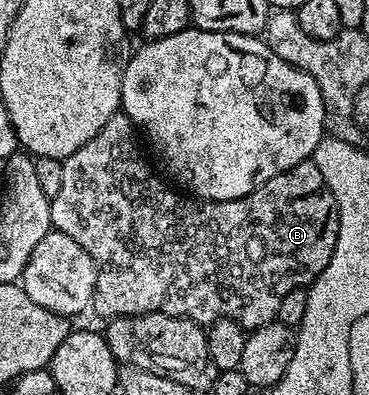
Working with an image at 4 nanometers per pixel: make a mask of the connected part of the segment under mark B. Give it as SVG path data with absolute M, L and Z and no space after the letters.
M121 110L115 112L112 118L108 118L108 122L104 122L104 126L100 130L100 134L96 134L96 138L92 138L87 144L80 146L80 150L76 150L76 154L72 154L67 160L62 161L64 178L60 181L60 190L50 201L51 225L57 231L68 234L68 238L80 242L80 246L84 246L84 250L88 250L88 254L96 266L93 311L98 311L100 315L106 316L105 318L159 312L169 316L184 316L187 320L192 320L195 324L203 326L215 324L217 320L234 320L240 327L247 330L275 323L280 310L280 301L291 290L309 289L310 285L314 283L314 279L324 270L324 266L328 266L328 262L332 258L332 250L336 246L338 203L332 190L324 182L324 174L320 174L320 166L316 166L313 159L300 162L296 166L292 166L290 172L276 174L276 178L264 182L264 186L252 190L252 194L248 194L244 198L200 200L175 190L161 175L158 177L150 169L150 164L146 161L146 156L142 153L138 140L140 141L140 136L136 131L136 125L127 118L125 112Z

